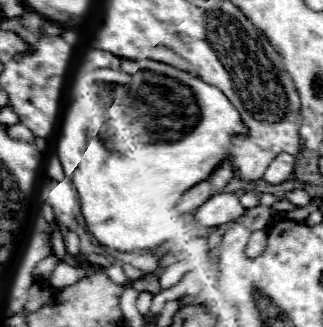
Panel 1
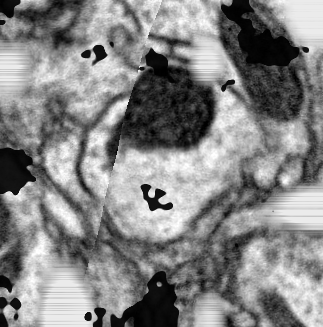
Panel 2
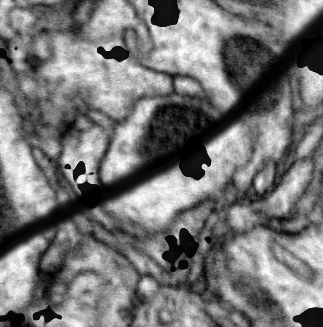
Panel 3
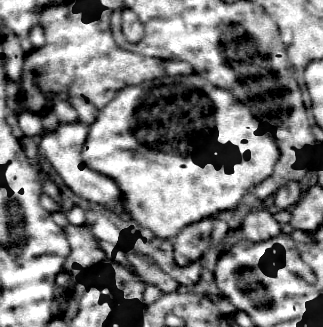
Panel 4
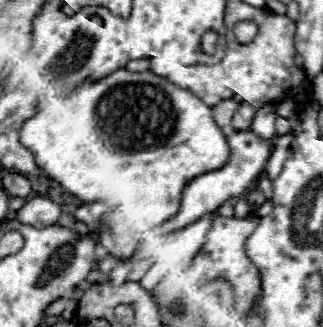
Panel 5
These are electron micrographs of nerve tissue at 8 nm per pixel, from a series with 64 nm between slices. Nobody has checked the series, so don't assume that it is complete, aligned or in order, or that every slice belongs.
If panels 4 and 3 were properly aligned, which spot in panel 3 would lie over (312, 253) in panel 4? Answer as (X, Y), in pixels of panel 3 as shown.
(297, 243)

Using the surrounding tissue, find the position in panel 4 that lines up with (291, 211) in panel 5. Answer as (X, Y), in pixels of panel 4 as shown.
(23, 211)

